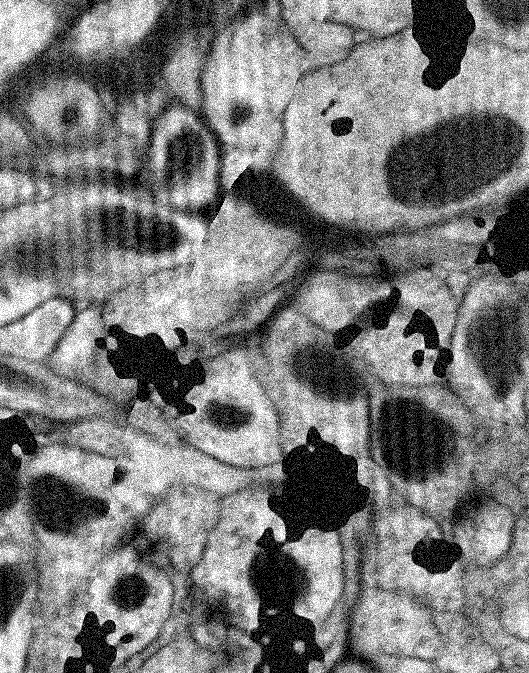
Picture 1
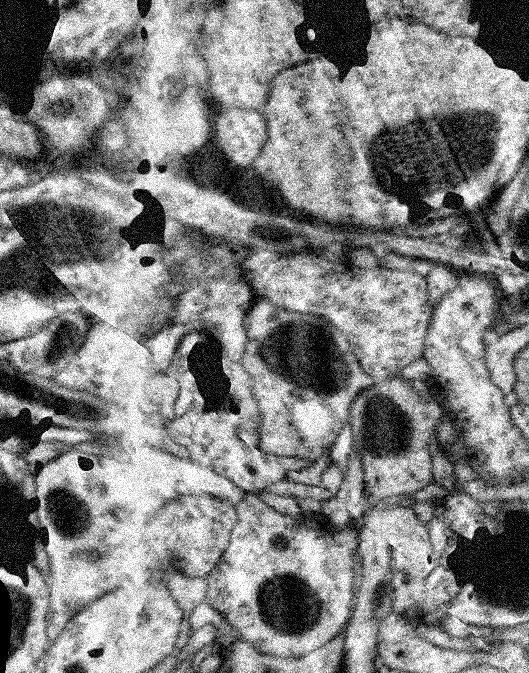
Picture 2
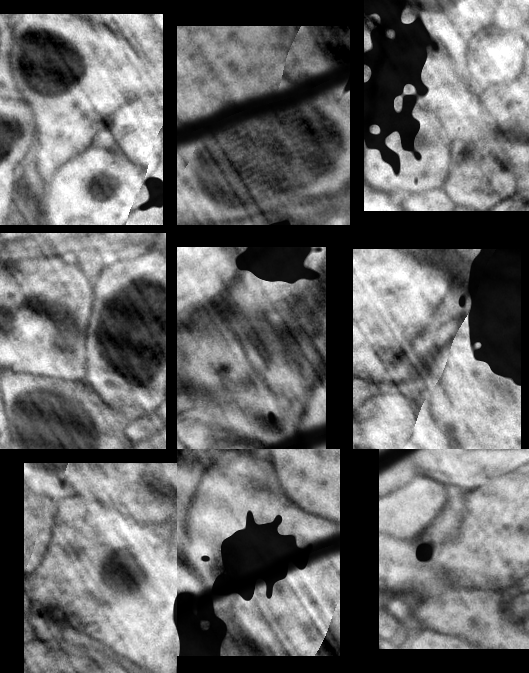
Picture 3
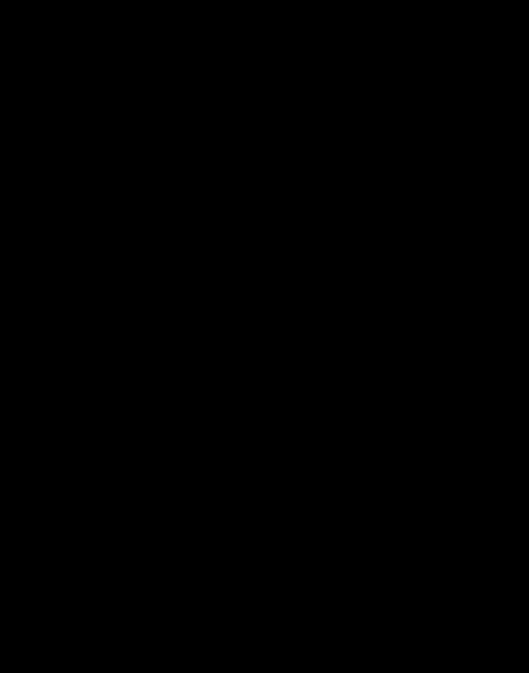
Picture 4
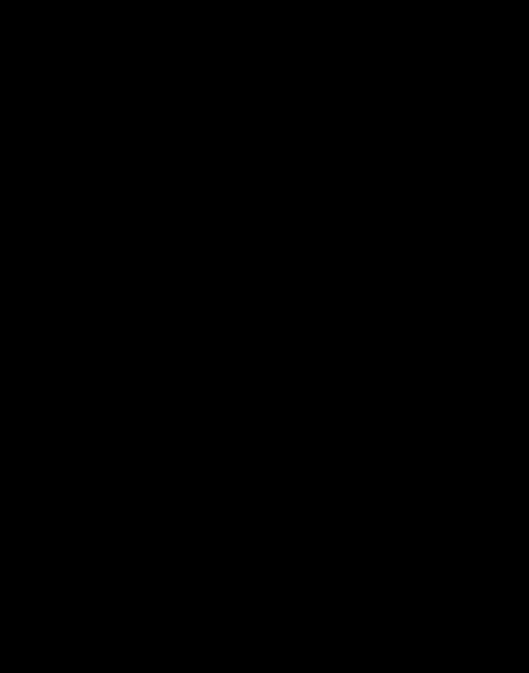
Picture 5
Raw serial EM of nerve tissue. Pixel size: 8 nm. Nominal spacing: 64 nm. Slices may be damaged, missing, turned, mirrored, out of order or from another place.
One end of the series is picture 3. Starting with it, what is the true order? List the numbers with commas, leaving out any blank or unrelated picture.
3, 1, 2

